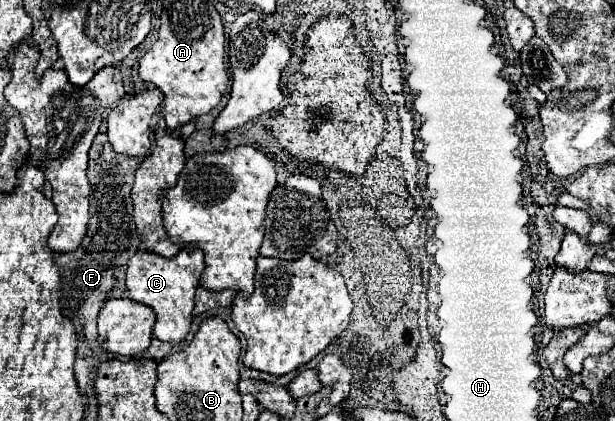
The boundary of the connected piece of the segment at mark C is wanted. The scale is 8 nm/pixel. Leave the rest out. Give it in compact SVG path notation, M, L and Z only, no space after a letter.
M184 247L172 259L164 259L156 253L136 251L132 261L128 263L126 289L130 299L142 305L148 305L156 313L154 337L168 343L180 343L190 333L192 309L194 309L194 293L198 287L198 279L204 271L204 255L198 247Z

